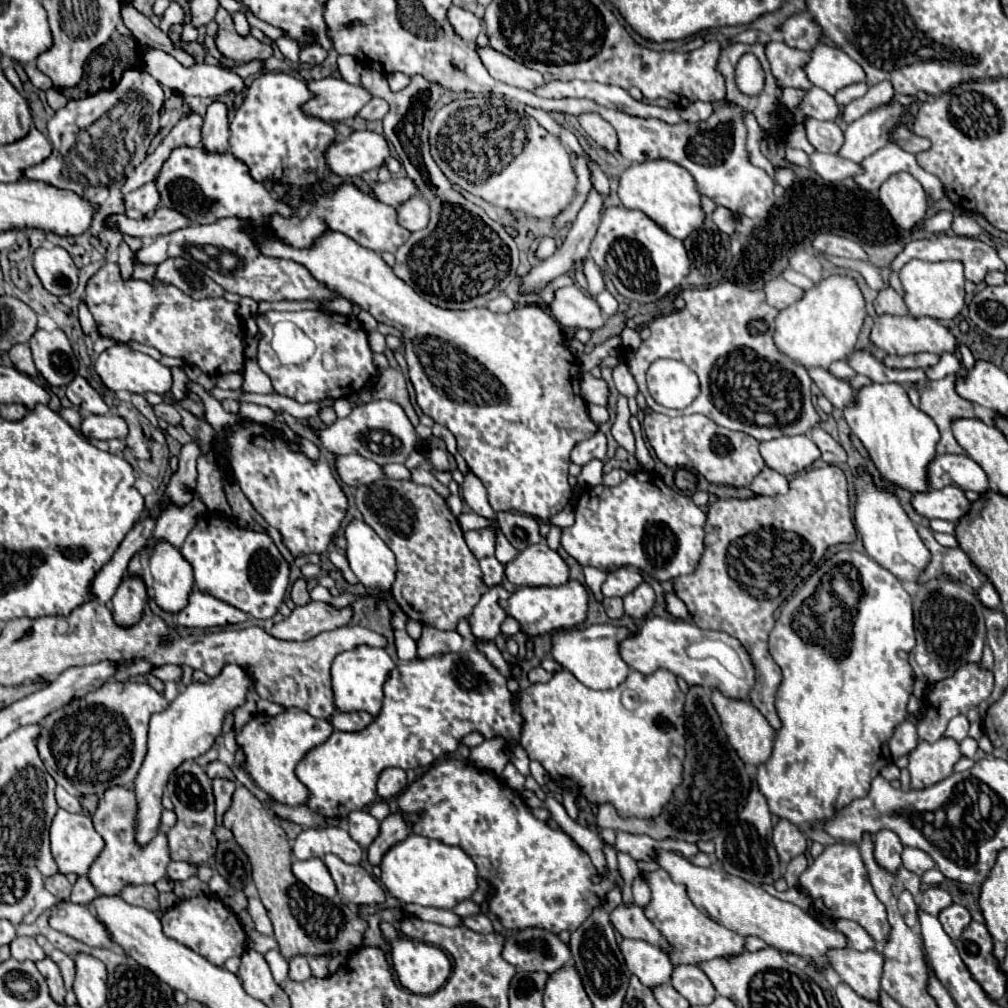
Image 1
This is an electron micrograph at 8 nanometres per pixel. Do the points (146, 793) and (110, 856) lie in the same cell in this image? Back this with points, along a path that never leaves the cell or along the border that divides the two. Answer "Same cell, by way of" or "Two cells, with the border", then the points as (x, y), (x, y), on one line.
Two cells, with the border (132, 786), (135, 790), (136, 798), (138, 801), (136, 842), (139, 842), (141, 845), (146, 845), (157, 834), (158, 828), (162, 826)

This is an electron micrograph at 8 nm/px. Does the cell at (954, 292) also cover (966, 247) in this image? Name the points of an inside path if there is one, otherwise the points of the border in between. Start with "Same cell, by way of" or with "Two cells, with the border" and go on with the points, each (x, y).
Two cells, with the border (903, 297), (905, 293), (899, 279), (899, 273), (913, 259), (930, 262), (959, 260), (964, 265), (966, 279)

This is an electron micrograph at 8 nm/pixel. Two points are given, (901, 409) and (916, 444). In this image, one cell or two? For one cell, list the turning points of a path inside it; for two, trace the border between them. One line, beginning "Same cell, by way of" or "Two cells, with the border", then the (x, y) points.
Same cell, by way of (912, 446)

